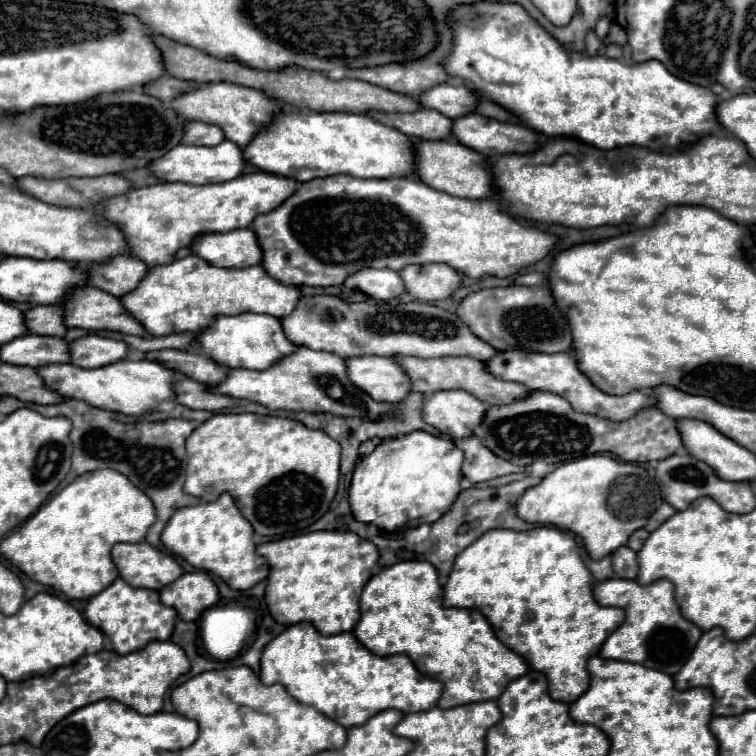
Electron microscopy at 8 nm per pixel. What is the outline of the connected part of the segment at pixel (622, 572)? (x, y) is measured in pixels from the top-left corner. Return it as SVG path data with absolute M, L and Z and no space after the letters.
M620 546L620 550L616 550L612 554L612 568L614 574L618 578L628 578L634 580L638 574L638 562L636 562L636 552L630 550L628 546Z

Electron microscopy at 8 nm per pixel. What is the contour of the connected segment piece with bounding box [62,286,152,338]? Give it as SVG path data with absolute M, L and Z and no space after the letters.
M84 286L74 290L72 298L66 300L62 304L64 308L64 318L66 318L66 326L68 328L84 328L84 330L114 330L114 332L122 332L122 334L134 334L134 336L142 336L142 338L152 338L152 334L146 332L146 328L122 306L122 300L100 290L94 286Z

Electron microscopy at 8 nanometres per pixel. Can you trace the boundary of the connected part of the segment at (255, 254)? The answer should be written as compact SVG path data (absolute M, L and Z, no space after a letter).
M252 228L224 234L204 234L192 244L196 256L220 268L248 268L260 264L262 250Z

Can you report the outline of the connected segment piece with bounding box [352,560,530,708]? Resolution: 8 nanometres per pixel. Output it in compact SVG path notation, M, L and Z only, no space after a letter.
M406 560L394 566L378 570L360 596L360 620L354 626L352 634L360 640L376 656L392 656L392 654L408 654L416 668L430 678L442 682L444 690L438 700L440 708L452 708L472 702L496 700L506 690L510 680L524 676L530 668L522 656L506 648L496 636L492 626L478 610L464 608L444 608L442 606L442 586L438 582L438 572L430 562L422 560Z

